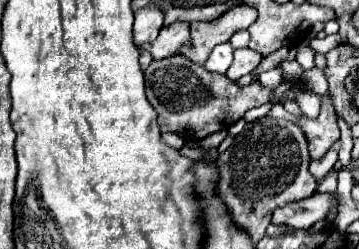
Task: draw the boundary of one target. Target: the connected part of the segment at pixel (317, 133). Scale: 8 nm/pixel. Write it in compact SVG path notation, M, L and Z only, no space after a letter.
M324 96L322 100L322 110L320 110L320 116L316 120L310 120L306 116L292 116L284 110L284 106L272 106L272 110L268 112L268 116L274 116L274 118L286 118L286 120L292 120L292 122L298 122L300 128L304 130L306 138L308 138L308 144L310 144L310 156L314 160L322 158L328 148L340 138L340 130L338 130L338 124L336 124L336 112L334 112L334 106L332 102Z

